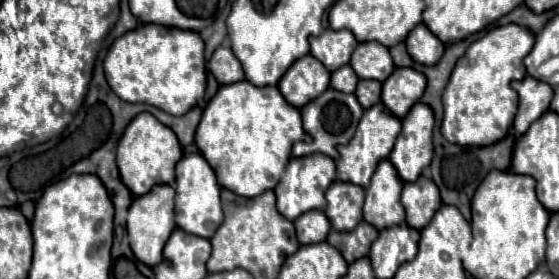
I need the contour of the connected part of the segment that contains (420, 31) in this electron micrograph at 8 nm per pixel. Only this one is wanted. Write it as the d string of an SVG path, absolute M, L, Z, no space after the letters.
M417 24L409 32L405 44L411 58L419 64L437 64L445 52L445 44L425 24Z

